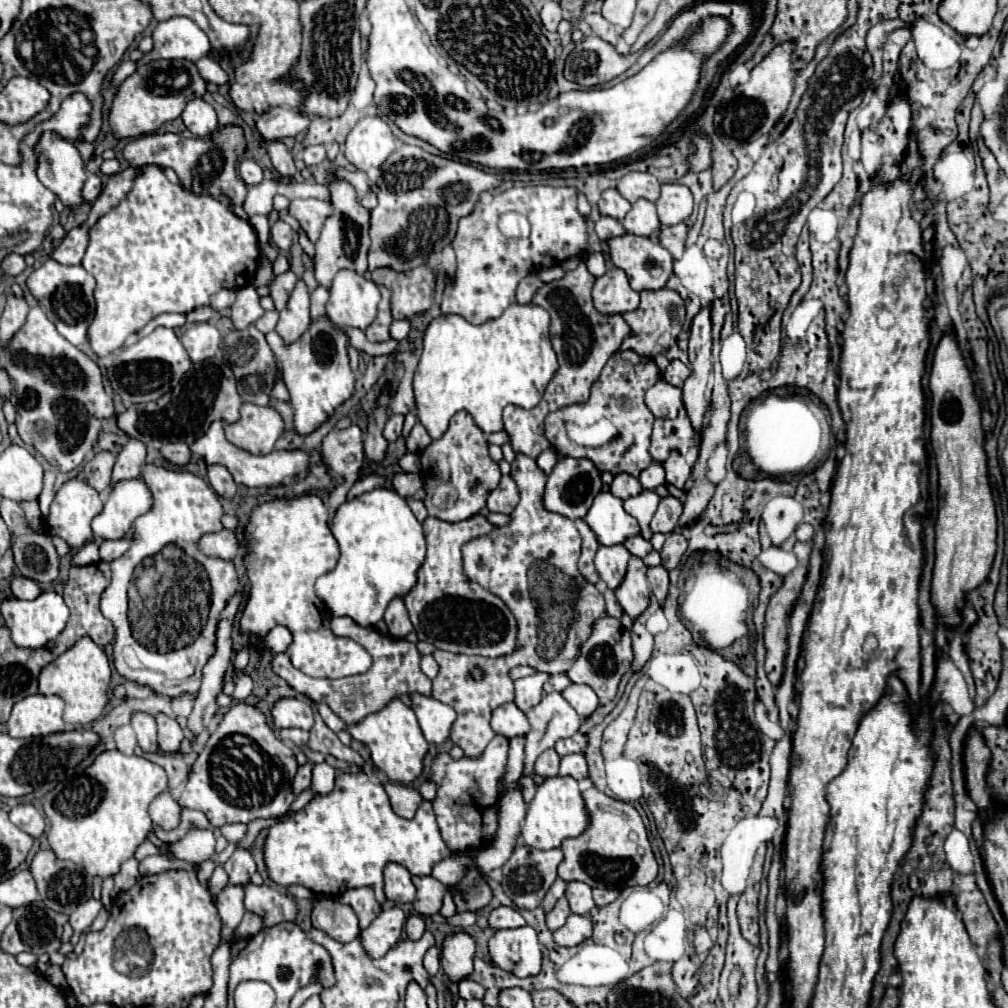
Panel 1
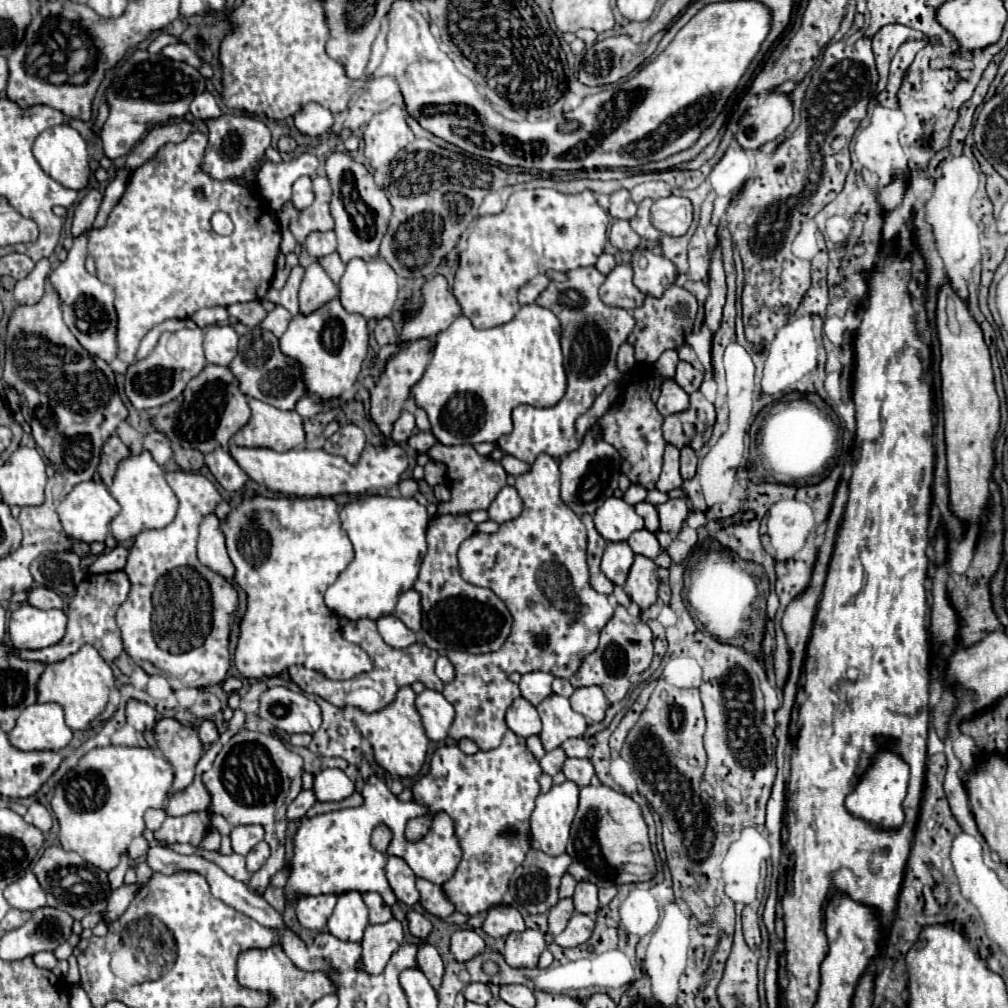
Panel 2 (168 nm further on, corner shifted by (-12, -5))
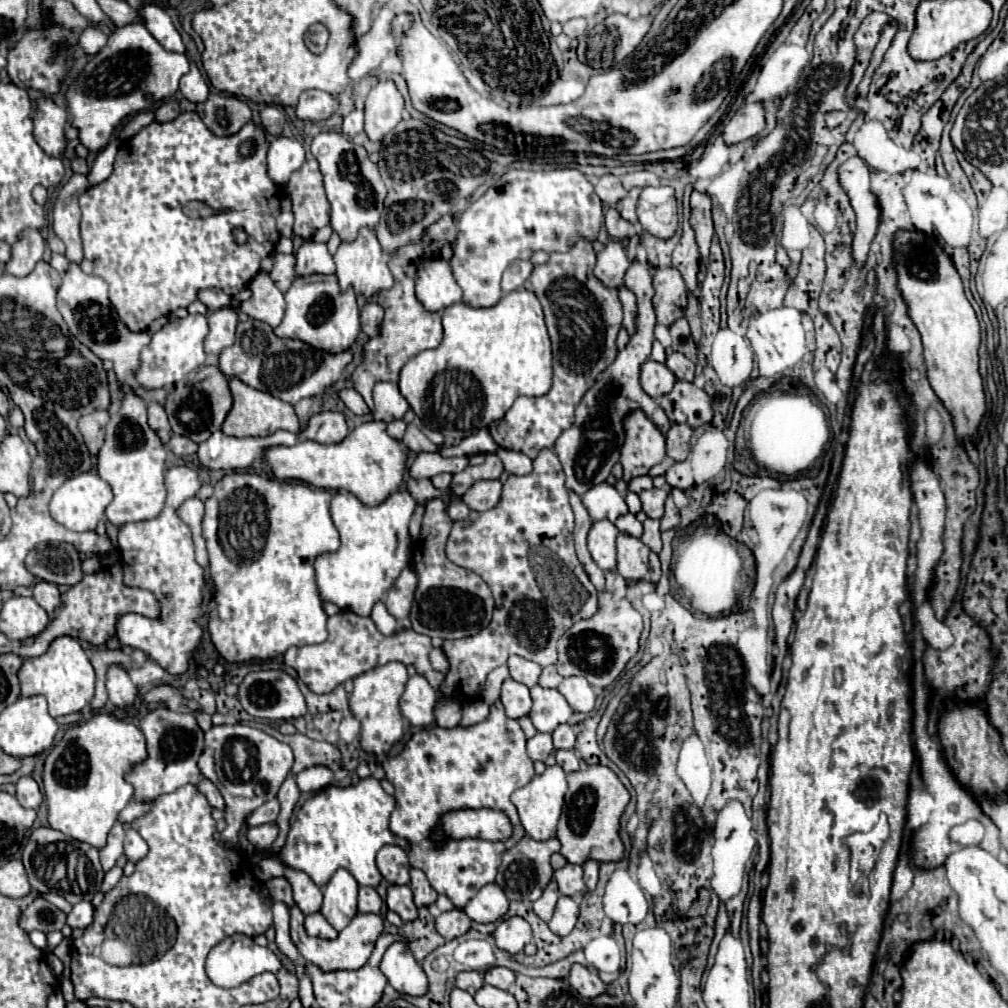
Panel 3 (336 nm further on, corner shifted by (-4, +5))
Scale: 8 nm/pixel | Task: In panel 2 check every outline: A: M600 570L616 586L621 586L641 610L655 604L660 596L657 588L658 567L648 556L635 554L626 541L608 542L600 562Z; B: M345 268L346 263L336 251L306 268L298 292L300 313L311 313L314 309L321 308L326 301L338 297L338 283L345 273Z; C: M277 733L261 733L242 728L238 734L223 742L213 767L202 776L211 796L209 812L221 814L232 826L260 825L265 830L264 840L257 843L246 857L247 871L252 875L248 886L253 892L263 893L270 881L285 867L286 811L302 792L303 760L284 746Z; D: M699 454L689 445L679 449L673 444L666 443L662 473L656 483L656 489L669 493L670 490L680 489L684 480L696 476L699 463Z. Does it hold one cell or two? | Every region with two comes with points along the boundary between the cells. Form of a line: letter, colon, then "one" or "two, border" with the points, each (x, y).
A: two, border (635, 554), (628, 570), (623, 586)
B: two, border (317, 261), (326, 272), (337, 284)
C: two, border (264, 838), (269, 847), (269, 856), (251, 874)
D: two, border (680, 449), (679, 472), (683, 480)

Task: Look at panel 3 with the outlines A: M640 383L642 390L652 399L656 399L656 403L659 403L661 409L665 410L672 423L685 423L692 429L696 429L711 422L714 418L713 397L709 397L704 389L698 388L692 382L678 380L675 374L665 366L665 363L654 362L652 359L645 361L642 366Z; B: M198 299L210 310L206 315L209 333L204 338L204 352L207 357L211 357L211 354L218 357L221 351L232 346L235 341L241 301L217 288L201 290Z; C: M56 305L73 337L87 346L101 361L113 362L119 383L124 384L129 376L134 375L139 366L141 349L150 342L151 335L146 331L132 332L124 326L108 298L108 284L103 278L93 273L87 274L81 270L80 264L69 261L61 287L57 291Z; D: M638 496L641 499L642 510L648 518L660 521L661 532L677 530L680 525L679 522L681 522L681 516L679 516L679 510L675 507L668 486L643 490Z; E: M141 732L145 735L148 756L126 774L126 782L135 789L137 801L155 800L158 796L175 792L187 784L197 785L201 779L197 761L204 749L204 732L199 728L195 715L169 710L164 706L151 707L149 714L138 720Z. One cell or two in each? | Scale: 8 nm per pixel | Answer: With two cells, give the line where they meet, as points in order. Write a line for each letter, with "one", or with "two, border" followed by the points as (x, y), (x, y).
A: two, border (677, 379), (667, 393), (656, 399)
B: two, border (238, 310), (235, 307), (225, 306), (210, 312)
C: one
D: two, border (670, 495), (664, 501), (664, 512), (660, 520)
E: one

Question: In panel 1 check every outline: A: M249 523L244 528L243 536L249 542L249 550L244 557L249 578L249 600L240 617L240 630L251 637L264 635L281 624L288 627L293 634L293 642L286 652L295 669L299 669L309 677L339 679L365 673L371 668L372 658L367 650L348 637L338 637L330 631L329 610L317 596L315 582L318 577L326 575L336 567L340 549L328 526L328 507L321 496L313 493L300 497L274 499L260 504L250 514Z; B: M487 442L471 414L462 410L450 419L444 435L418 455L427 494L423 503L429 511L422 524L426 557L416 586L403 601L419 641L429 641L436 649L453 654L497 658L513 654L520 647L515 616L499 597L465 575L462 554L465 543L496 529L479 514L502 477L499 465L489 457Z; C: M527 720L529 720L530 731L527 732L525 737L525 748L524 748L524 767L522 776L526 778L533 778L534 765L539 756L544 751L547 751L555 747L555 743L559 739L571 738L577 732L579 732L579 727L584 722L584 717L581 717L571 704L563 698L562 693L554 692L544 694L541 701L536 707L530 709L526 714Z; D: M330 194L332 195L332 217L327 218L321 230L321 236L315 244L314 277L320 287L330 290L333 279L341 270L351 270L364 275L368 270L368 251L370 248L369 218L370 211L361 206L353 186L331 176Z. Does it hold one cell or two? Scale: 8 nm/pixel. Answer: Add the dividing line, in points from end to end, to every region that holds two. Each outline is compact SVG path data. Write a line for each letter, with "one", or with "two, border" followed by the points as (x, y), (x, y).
A: one
B: two, border (478, 514), (458, 522), (447, 522), (433, 516), (428, 517)
C: one
D: one

